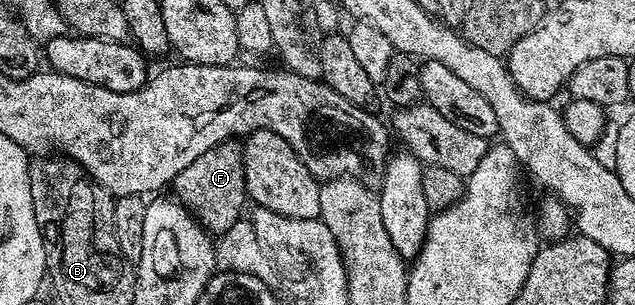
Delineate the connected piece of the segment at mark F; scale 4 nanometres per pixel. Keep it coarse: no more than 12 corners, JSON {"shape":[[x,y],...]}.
{"shape":[[240,139],[199,154],[171,185],[214,237],[247,205]]}

